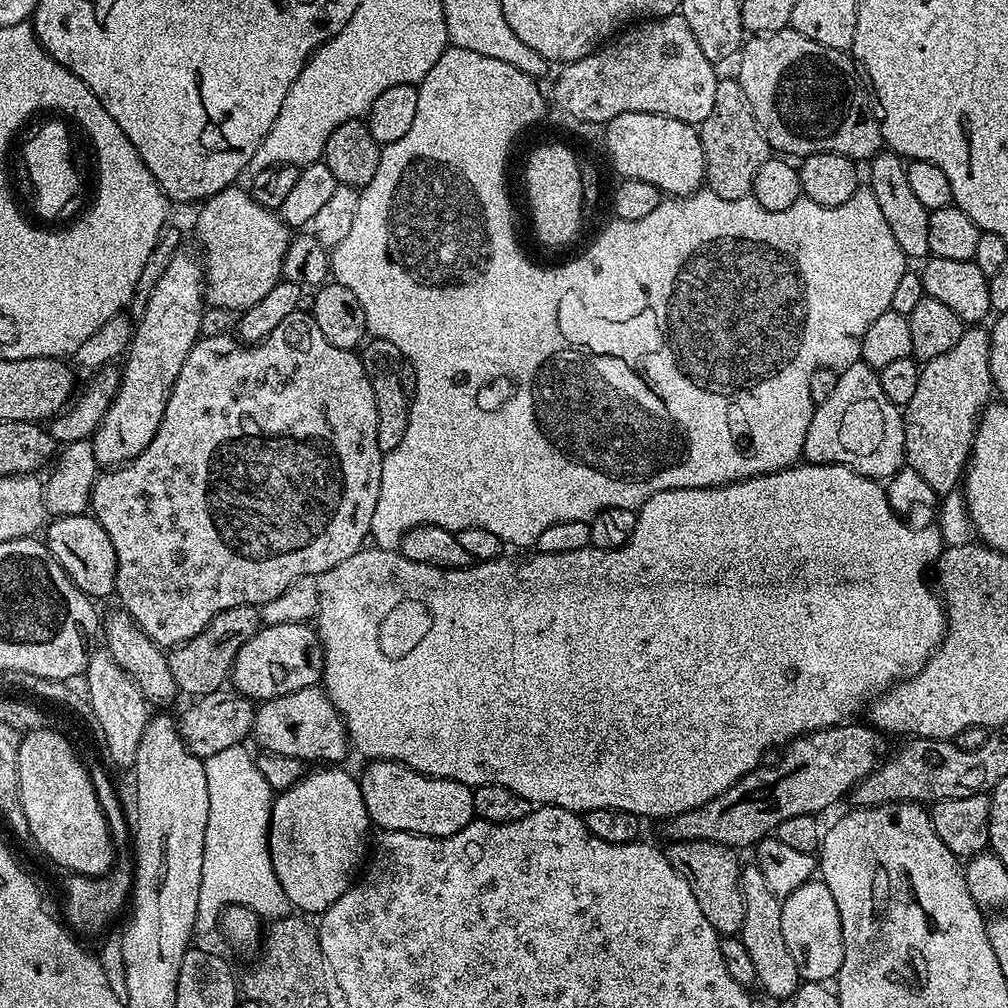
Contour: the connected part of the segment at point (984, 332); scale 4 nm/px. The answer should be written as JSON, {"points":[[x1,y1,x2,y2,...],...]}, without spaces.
{"points":[[984,326,965,327,957,344,950,346,946,354,938,354,938,358,927,361,921,367,918,390,914,390,914,398,903,405,904,458,907,467,916,470,937,494,952,494,957,491,970,459,978,417,985,405,993,399,994,385,990,374,989,354,989,329]]}

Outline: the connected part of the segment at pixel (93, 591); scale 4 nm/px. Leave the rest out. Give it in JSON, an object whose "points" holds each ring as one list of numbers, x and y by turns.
{"points":[[91,514,78,516,57,516,47,525,46,543,52,551,52,557,60,563,62,570,88,596,111,597,116,591,116,555,114,542,110,542,110,534,102,530,96,517]]}

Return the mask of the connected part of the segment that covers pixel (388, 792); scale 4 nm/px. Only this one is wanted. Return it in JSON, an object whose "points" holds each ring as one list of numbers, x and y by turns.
{"points":[[374,760,367,765,364,773,359,773,362,802,366,802,368,819,384,832,413,832,419,836,453,836,458,834,476,816,473,789,462,782,454,782,437,776,427,776,405,764,393,760]]}

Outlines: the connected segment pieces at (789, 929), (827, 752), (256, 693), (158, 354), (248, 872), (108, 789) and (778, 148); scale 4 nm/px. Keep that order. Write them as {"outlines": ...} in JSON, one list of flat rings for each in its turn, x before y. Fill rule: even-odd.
{"outlines":[[[811,880,781,901,782,936,803,981,825,983,839,975,844,957,841,915,830,888,822,880]],[[848,722,836,725,835,728,820,728,793,740,783,749,784,757,773,768,761,766,753,772,747,772,734,786,730,786,718,798,698,806,694,810,686,810,682,814,671,817,667,821,669,841,673,840,709,840,724,844,733,850,751,849,761,840,771,837,776,828,786,822,786,818,799,816,816,816,836,804,844,795,851,793,862,778,875,770,885,759,889,751,885,733,876,731,867,723]],[[270,624,261,627,238,650,230,684,253,702,273,700,294,690,315,688,324,674,324,648,317,629,307,624]],[[187,250,176,252,162,278,158,278,158,286,149,294,144,315,135,325,131,345,122,360,118,394,110,410,106,410,106,418,102,418,98,430,90,437,94,458,101,469,118,468,138,458,150,446,154,434,158,434,178,370,182,370,186,354,201,339,205,307,206,277,201,257,191,256]],[[235,744,218,754,203,757,206,794,210,798,210,806,202,846,202,882,198,886,198,914,193,930,193,935,198,938,215,931,218,917,229,905,248,907,268,922,281,920,290,912,286,890,282,890,282,882,278,882,278,874,274,874,268,849,268,827,272,821,274,793,266,778,262,778,262,770,258,770,253,753,248,753,246,749,244,744]],[[87,757,88,777,94,786,98,806,106,818,108,834,115,849,111,868,100,876,83,876,77,872,65,875,64,889,60,892,60,912,63,923,75,933,94,934,104,929,120,911,125,911,132,894,132,883,136,880,134,859,134,836,130,831,130,816,124,813,124,804,116,793,116,784,110,773,104,769,105,761,98,757]],[[789,26,781,32,749,35,738,53,739,60,738,79,746,94,746,102,752,108,760,133,773,153,788,158,803,158,813,156,815,152,833,152,857,162,868,162,885,147,877,113,870,107,866,92,864,97,860,89,861,77,857,65,847,51,822,46]]]}

